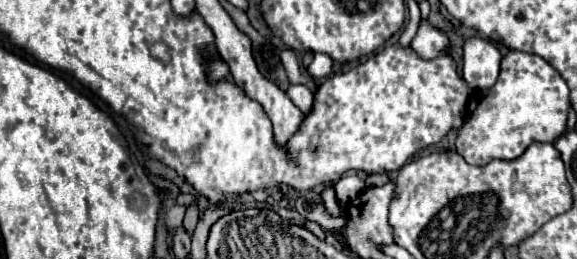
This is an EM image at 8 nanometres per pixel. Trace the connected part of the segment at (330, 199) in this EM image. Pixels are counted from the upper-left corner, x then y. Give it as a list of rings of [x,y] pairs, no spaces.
[[[328,187],[328,189],[322,191],[322,199],[324,199],[324,205],[326,205],[326,209],[328,209],[330,215],[342,215],[342,217],[346,217],[346,211],[340,207],[340,203],[338,203],[336,193],[334,193],[332,187]]]

